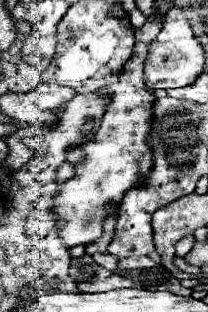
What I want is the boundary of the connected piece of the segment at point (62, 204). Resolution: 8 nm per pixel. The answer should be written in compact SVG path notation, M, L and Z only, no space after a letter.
M146 19L142 29L136 29L134 57L122 69L116 85L106 87L110 103L106 115L100 119L100 127L80 145L84 159L74 165L74 175L60 183L60 191L54 195L54 213L58 215L60 239L66 247L88 245L101 237L103 224L109 213L116 212L124 193L138 187L154 167L154 151L150 151L150 121L154 113L154 93L144 85L142 67L150 41L158 35L162 21Z

